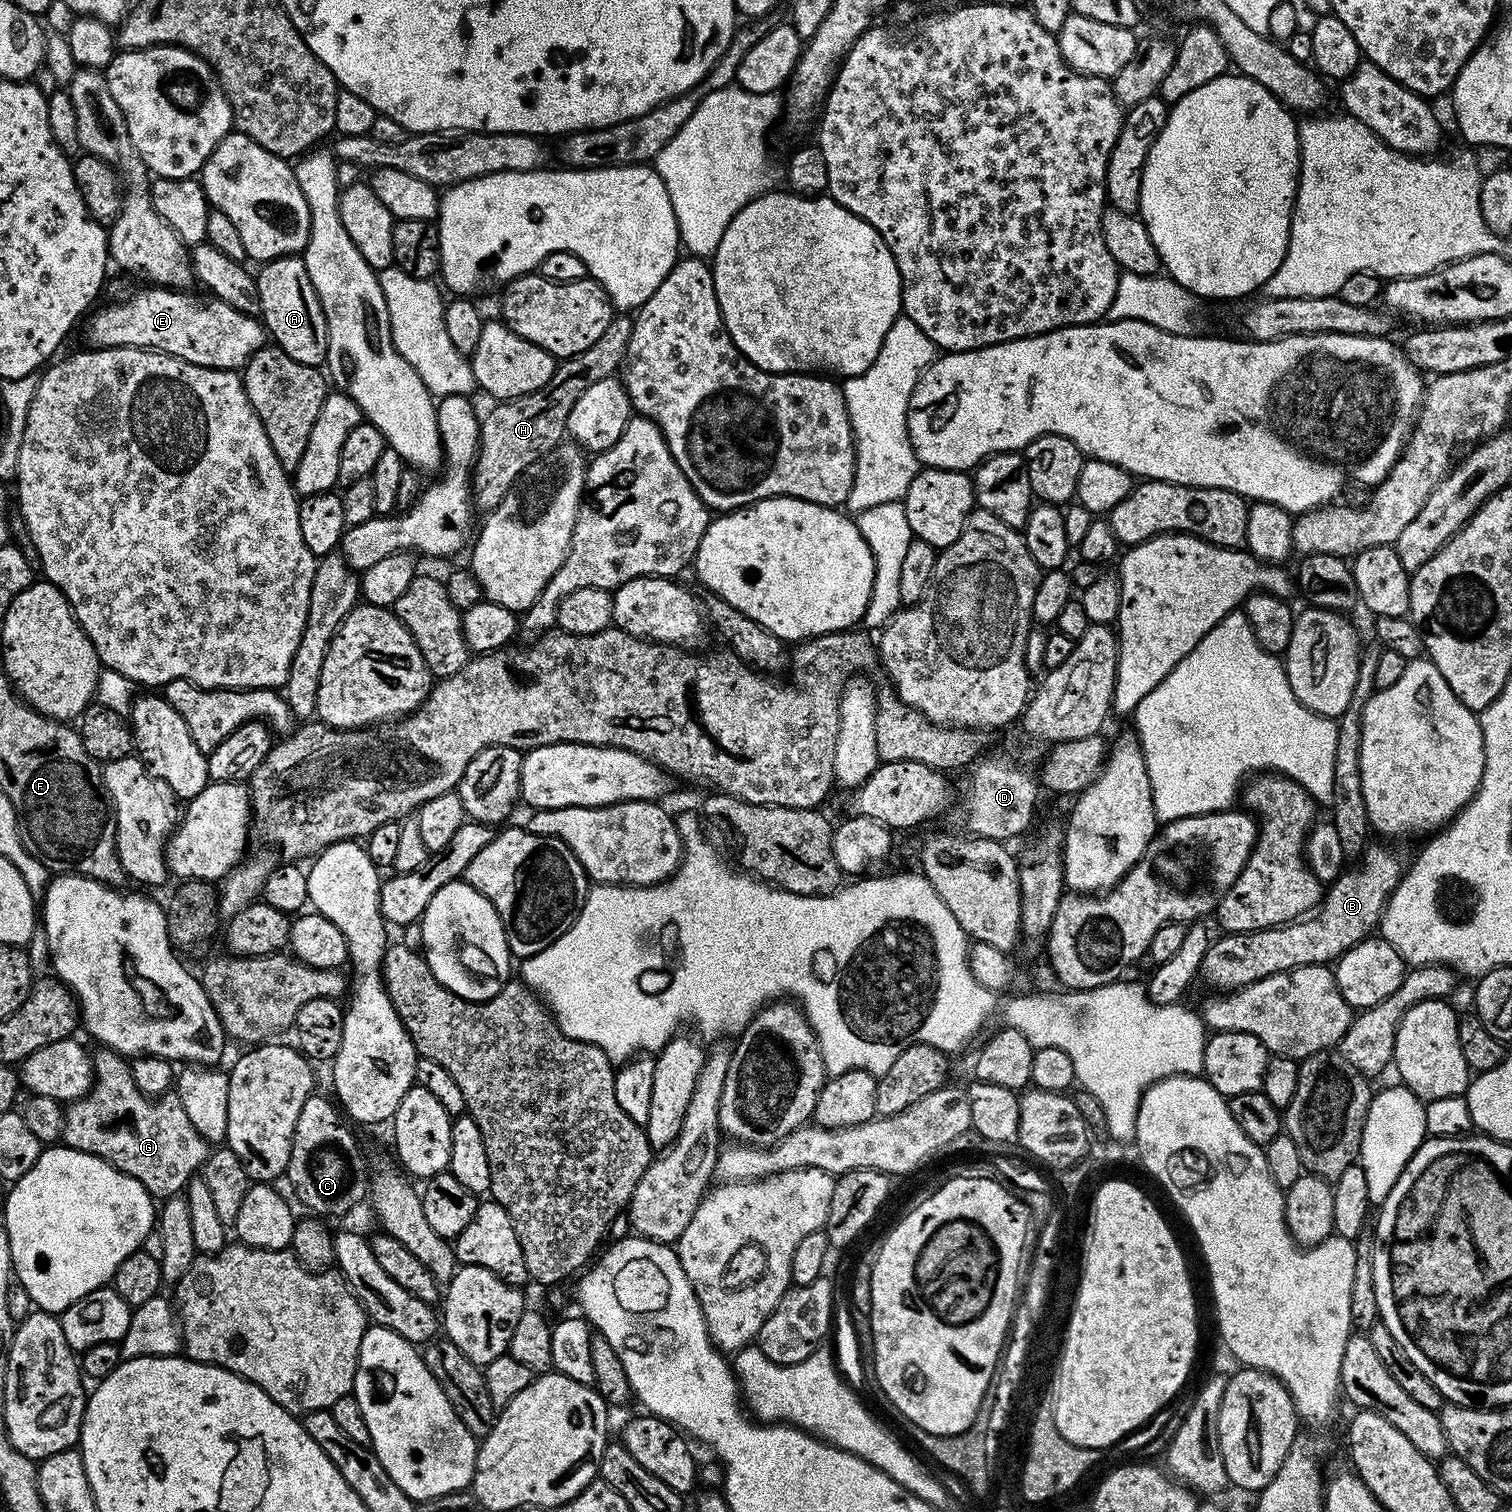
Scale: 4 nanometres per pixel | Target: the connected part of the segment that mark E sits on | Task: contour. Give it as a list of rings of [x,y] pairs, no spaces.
[[[146,286],[142,292],[128,296],[117,304],[108,304],[88,324],[84,336],[92,348],[150,348],[157,352],[165,352],[171,356],[182,358],[194,366],[207,368],[243,369],[244,365],[258,349],[265,347],[266,329],[257,317],[247,316],[234,306],[226,306],[226,302],[207,295],[195,296],[192,290],[177,290]]]

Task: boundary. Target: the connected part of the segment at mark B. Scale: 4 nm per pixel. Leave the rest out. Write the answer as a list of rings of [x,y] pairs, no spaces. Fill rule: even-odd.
[[[1369,843],[1358,863],[1344,870],[1330,884],[1311,914],[1291,924],[1279,924],[1276,928],[1229,932],[1221,935],[1221,940],[1213,939],[1206,950],[1206,958],[1202,958],[1202,980],[1212,990],[1235,990],[1270,974],[1289,972],[1307,964],[1327,965],[1339,960],[1343,952],[1377,931],[1390,894],[1404,877],[1405,871],[1406,864],[1400,861],[1394,849],[1384,844]]]

